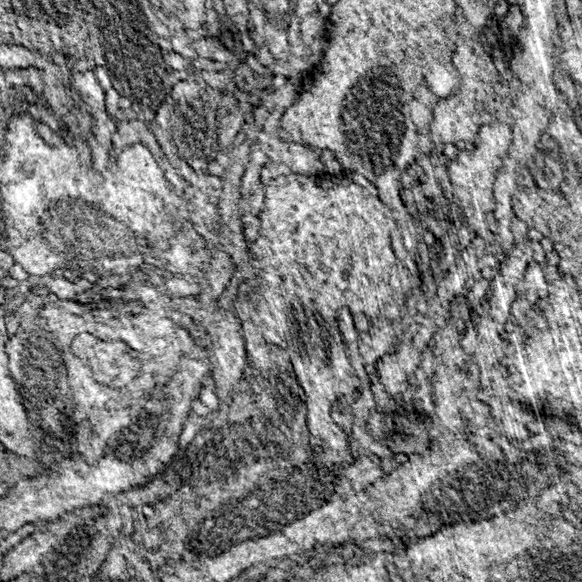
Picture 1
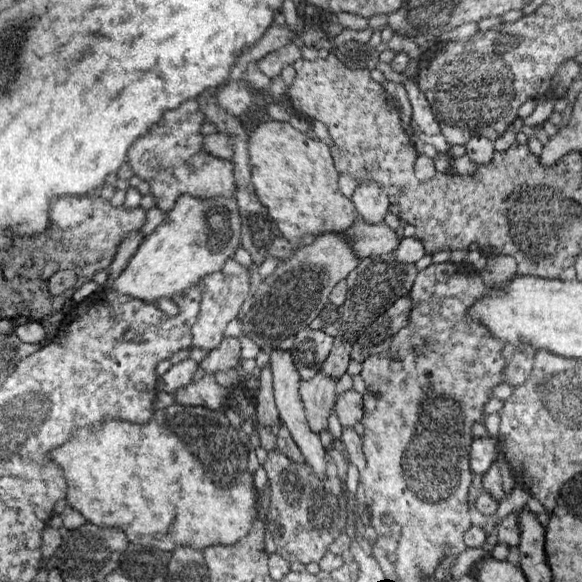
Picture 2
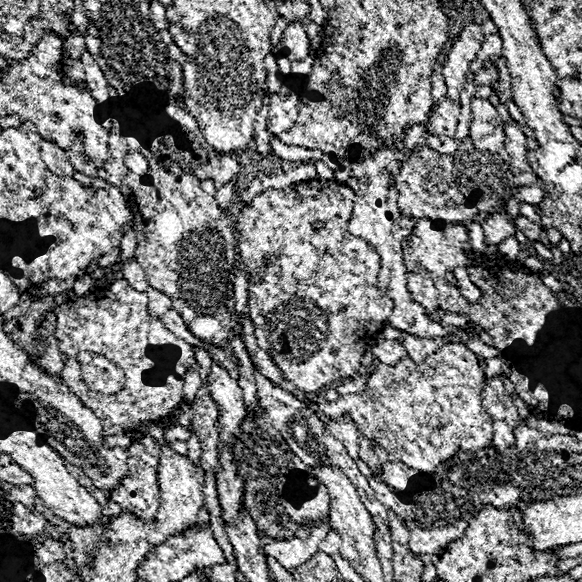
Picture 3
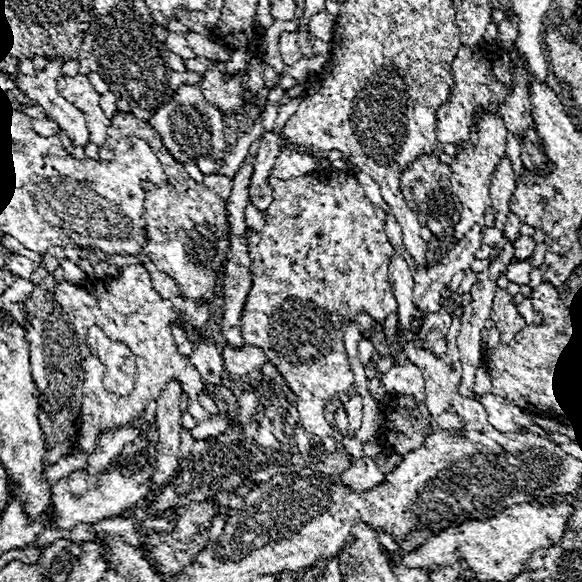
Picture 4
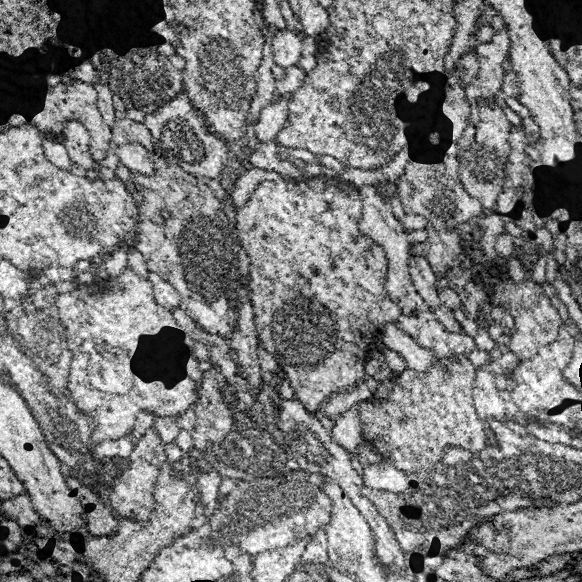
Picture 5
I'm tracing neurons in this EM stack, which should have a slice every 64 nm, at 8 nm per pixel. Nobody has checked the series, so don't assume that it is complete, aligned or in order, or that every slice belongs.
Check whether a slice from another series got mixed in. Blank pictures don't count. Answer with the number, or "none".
2

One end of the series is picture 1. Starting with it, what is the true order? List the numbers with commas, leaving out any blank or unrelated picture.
1, 4, 5, 3

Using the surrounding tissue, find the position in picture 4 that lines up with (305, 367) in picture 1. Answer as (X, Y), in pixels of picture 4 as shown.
(292, 367)

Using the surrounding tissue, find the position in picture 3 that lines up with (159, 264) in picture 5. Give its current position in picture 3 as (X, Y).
(157, 274)

